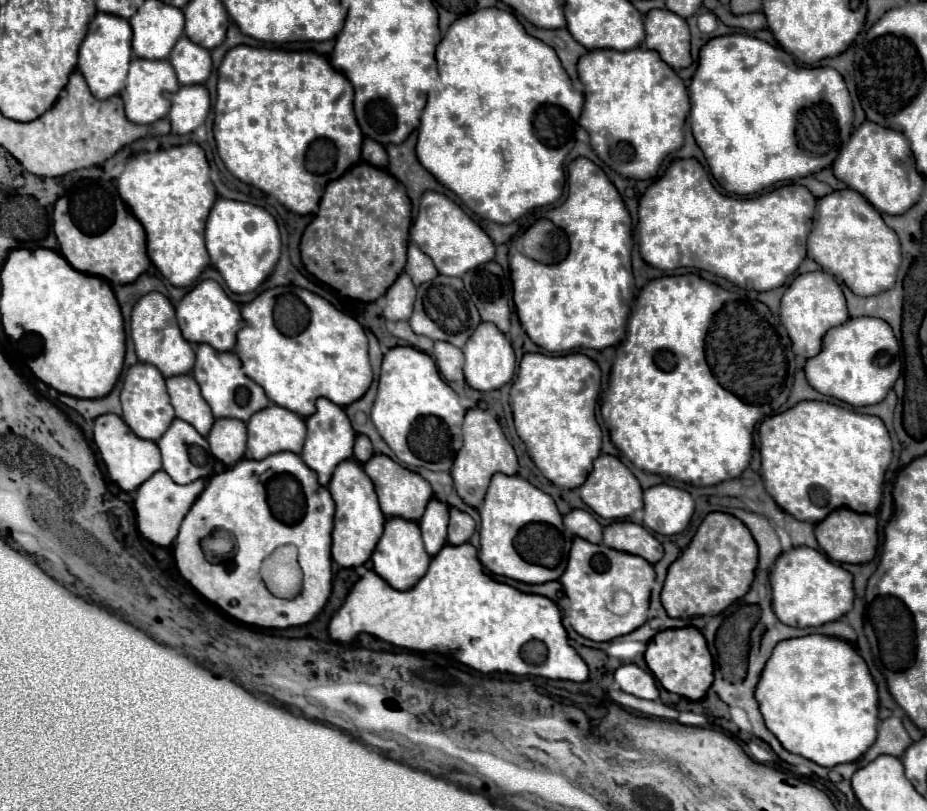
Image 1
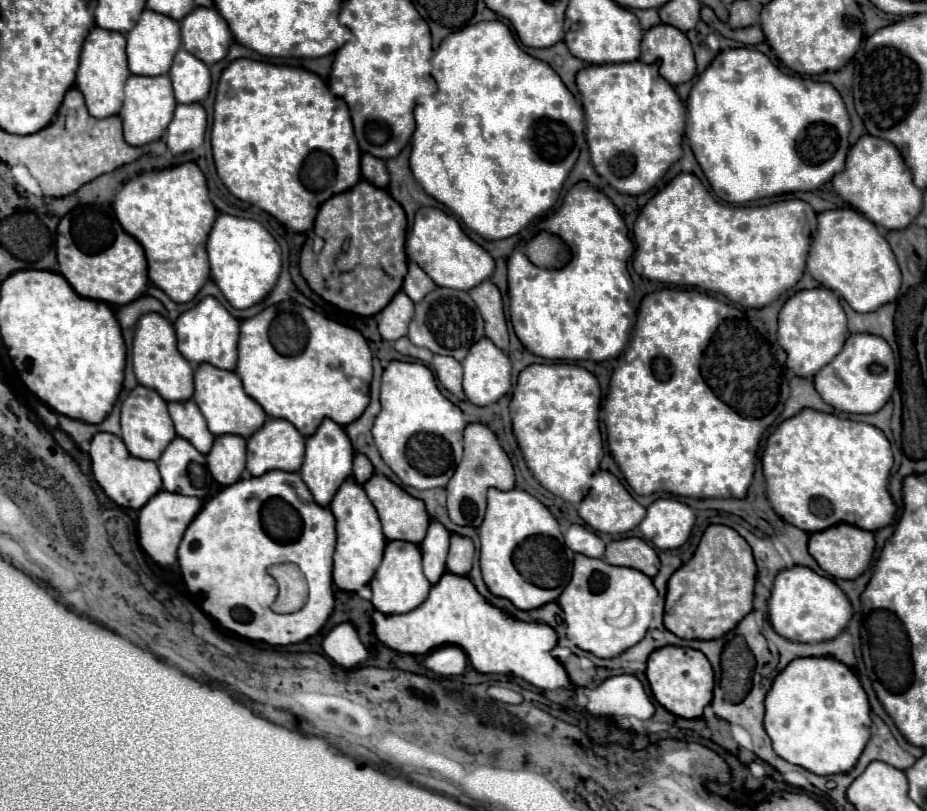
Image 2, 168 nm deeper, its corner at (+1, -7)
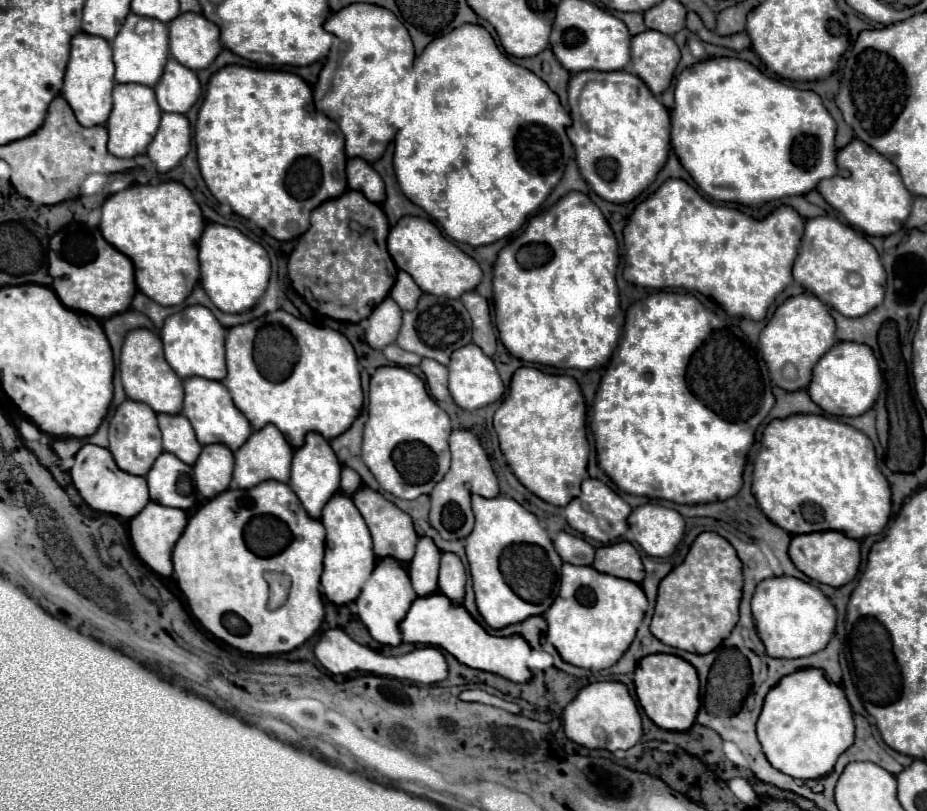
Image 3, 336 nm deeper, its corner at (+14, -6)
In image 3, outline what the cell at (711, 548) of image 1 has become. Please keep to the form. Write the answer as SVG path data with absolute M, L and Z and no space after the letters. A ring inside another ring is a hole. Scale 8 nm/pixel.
M702 532L686 560L674 568L658 588L656 612L650 624L652 634L680 650L708 654L720 646L738 622L738 604L742 598L742 562L728 540L714 532Z

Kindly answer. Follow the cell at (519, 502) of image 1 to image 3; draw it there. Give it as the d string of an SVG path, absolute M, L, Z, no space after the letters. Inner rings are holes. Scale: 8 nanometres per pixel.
M472 496L472 510L476 524L464 542L476 606L484 622L494 630L500 630L512 622L522 622L536 614L542 616L556 598L554 592L558 592L560 586L562 564L546 530L532 512L506 496Z

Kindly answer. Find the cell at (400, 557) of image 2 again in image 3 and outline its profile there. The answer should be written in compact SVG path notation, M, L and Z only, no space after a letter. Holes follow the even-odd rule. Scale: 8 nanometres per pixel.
M382 558L372 576L368 578L368 582L364 584L362 594L356 600L358 606L358 616L364 622L364 626L368 628L370 636L386 646L398 646L402 642L402 634L400 634L400 622L406 618L406 612L410 610L410 604L416 600L416 592L412 590L412 584L408 582L408 572L406 568L396 562L394 558Z

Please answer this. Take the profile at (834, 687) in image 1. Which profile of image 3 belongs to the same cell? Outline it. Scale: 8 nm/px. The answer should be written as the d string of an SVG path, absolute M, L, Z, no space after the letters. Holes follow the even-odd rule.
M804 668L774 686L756 724L768 762L792 778L822 778L832 772L838 756L854 742L852 708L840 686L826 680L824 670Z

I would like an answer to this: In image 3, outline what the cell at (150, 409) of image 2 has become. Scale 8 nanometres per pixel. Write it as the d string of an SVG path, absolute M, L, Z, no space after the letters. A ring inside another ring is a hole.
M126 400L118 406L112 422L110 422L110 448L114 456L114 462L120 470L132 474L132 476L146 476L152 468L152 462L162 454L162 438L160 428L156 422L156 414L150 406L144 406L142 402Z

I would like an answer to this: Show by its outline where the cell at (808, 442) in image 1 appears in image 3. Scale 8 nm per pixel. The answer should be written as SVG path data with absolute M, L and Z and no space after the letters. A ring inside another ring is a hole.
M794 414L764 428L752 494L762 512L790 534L836 530L862 540L880 534L892 512L890 486L878 468L870 438L844 422L816 414Z

